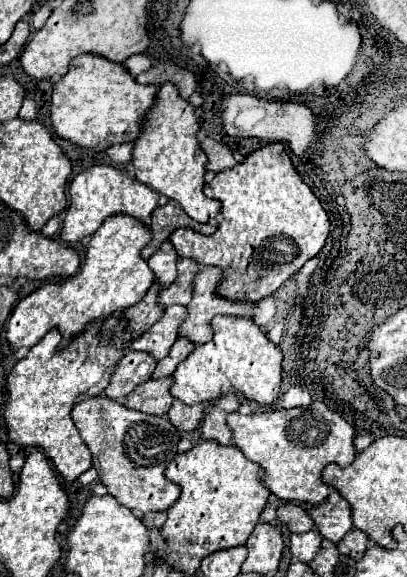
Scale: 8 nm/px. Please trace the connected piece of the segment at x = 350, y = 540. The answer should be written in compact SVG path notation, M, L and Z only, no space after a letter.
M350 530L338 544L338 552L344 556L352 556L354 560L360 560L364 556L364 550L368 548L368 536L364 536L358 530Z

